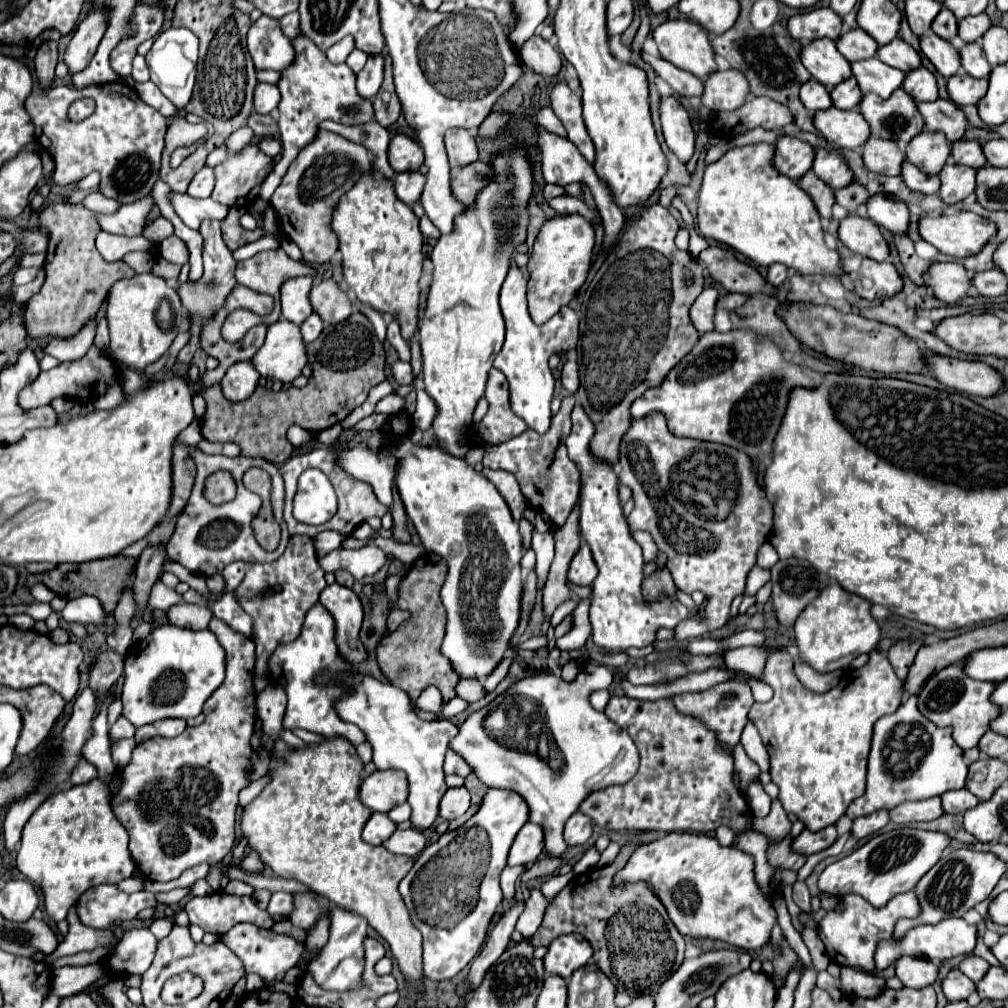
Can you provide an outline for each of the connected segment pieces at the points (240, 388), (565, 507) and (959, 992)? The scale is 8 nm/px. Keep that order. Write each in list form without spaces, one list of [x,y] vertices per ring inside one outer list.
[[[240,361],[226,371],[220,385],[230,401],[242,401],[254,393],[258,381],[260,373],[256,371],[256,367],[252,367],[250,361]]]
[[[566,397],[560,405],[560,411],[556,415],[552,415],[552,427],[540,435],[532,429],[526,429],[522,435],[498,443],[498,445],[490,445],[484,451],[484,467],[490,469],[504,469],[510,471],[512,475],[516,475],[518,483],[520,483],[520,491],[524,495],[524,499],[528,501],[528,505],[544,515],[550,517],[550,523],[560,529],[560,525],[566,523],[568,515],[572,513],[576,501],[578,501],[578,469],[576,465],[568,459],[566,455],[566,435],[570,433],[570,411],[572,411],[574,403],[572,397]]]
[[[952,969],[946,975],[946,979],[942,979],[942,993],[948,1001],[968,999],[968,995],[974,991],[976,991],[976,985],[966,975],[962,975],[958,969]]]

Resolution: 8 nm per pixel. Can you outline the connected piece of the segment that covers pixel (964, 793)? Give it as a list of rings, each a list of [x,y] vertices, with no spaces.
[[[968,789],[946,791],[944,795],[940,795],[940,799],[942,799],[944,813],[952,813],[952,815],[962,815],[964,811],[978,805],[978,797],[972,795]]]

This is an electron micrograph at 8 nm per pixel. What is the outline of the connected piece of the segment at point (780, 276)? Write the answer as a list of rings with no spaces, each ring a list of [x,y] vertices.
[[[782,263],[770,265],[770,269],[768,269],[768,281],[770,281],[774,287],[778,287],[780,283],[784,283],[786,277],[788,277],[788,267],[784,267]]]

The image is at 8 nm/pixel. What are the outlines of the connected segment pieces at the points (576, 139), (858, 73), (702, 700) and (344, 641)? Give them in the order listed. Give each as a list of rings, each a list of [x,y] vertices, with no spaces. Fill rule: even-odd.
[[[560,81],[554,85],[550,101],[552,111],[568,131],[568,141],[572,141],[578,147],[578,151],[584,155],[588,163],[594,163],[594,145],[582,121],[582,99],[578,95],[572,95],[570,87],[564,81]]]
[[[878,57],[856,61],[850,67],[852,67],[852,75],[860,83],[860,91],[864,95],[876,93],[882,99],[886,99],[904,81],[904,73],[900,69],[894,69],[886,63],[882,63]]]
[[[726,681],[726,683],[720,683],[712,689],[708,689],[706,693],[684,693],[684,695],[676,695],[672,697],[674,701],[674,707],[680,711],[680,713],[688,713],[688,715],[694,716],[702,723],[704,723],[708,729],[716,731],[720,743],[724,743],[724,747],[728,747],[732,751],[732,747],[740,741],[740,735],[742,735],[742,729],[740,727],[746,717],[748,717],[748,711],[754,703],[752,699],[752,693],[750,693],[750,687],[742,681]],[[728,694],[735,694],[736,699],[728,700]]]
[[[328,585],[320,593],[320,603],[336,621],[336,643],[340,653],[352,665],[366,661],[366,649],[358,641],[358,631],[362,627],[362,603],[358,595],[344,585]]]

